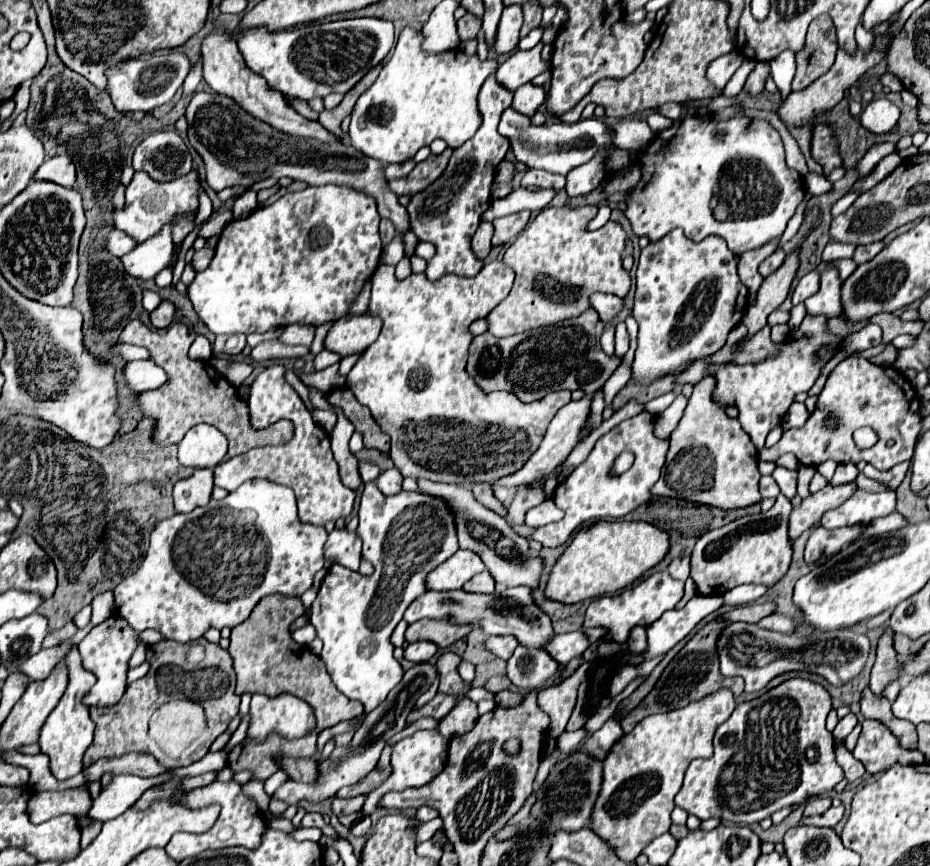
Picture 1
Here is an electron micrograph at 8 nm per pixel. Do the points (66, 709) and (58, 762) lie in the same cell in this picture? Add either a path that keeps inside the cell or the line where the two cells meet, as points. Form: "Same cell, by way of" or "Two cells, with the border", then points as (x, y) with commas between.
Same cell, by way of (68, 740)

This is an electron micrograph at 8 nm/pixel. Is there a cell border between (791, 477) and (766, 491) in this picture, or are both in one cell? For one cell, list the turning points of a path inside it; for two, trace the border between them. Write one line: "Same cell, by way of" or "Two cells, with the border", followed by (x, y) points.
Two cells, with the border (771, 475), (773, 477), (773, 480), (775, 480), (776, 485), (779, 486), (780, 493)

